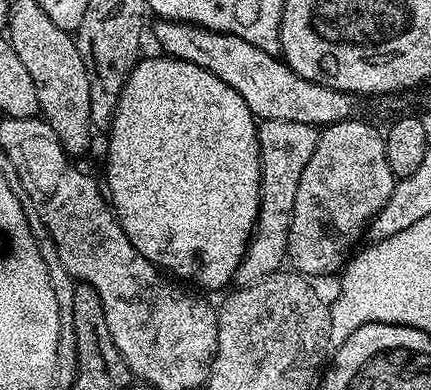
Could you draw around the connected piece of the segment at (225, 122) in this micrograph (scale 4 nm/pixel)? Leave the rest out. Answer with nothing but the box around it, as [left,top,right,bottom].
[105,53,261,291]

